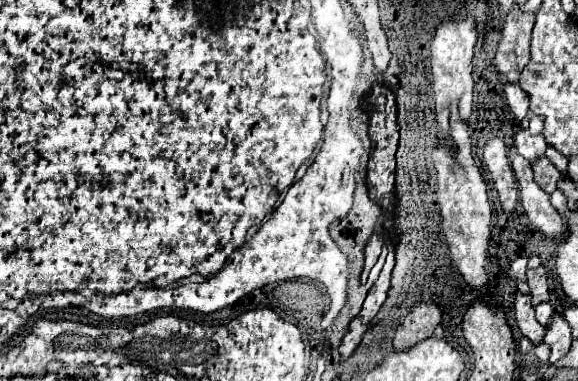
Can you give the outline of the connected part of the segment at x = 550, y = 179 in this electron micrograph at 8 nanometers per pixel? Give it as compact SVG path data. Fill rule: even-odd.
M538 157L532 165L532 171L534 171L534 181L550 195L556 189L556 183L560 179L560 171L546 157Z

